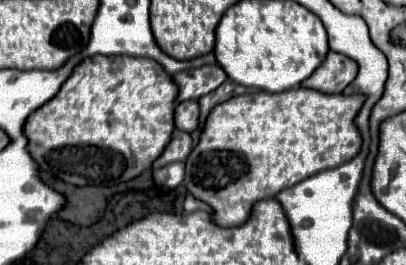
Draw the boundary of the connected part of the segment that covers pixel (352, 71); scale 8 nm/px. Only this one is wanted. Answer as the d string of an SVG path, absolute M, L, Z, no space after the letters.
M328 52L322 66L318 66L318 70L314 70L314 74L306 78L302 86L326 94L340 94L356 78L356 72L358 66L350 58L338 52Z

